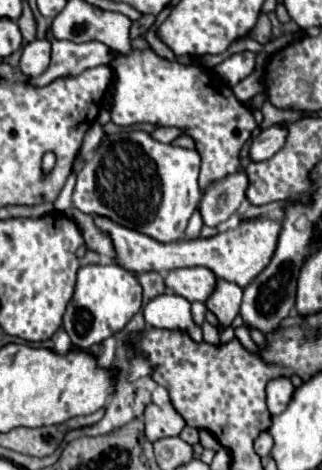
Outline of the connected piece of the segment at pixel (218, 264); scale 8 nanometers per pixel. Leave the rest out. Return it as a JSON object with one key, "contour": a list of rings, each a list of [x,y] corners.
{"contour":[[[100,216],[94,218],[96,226],[104,232],[110,234],[114,248],[116,248],[116,260],[120,266],[140,274],[140,272],[168,272],[176,268],[188,268],[188,266],[204,266],[216,274],[216,278],[228,280],[238,284],[240,288],[246,288],[272,260],[276,244],[278,244],[278,234],[280,234],[280,222],[270,220],[270,218],[258,218],[258,220],[248,220],[236,230],[226,230],[216,234],[214,238],[198,238],[198,240],[182,240],[176,244],[162,244],[152,240],[150,236],[144,236],[136,230],[112,224],[112,220],[100,220]]]}

